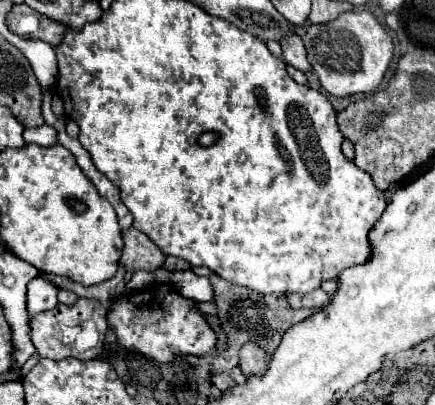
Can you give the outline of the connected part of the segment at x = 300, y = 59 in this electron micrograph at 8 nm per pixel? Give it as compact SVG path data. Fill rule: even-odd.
M298 35L284 39L280 45L282 45L282 51L284 51L284 63L294 65L296 69L300 69L304 73L312 71L312 65L308 65L308 53L306 53L304 43Z

